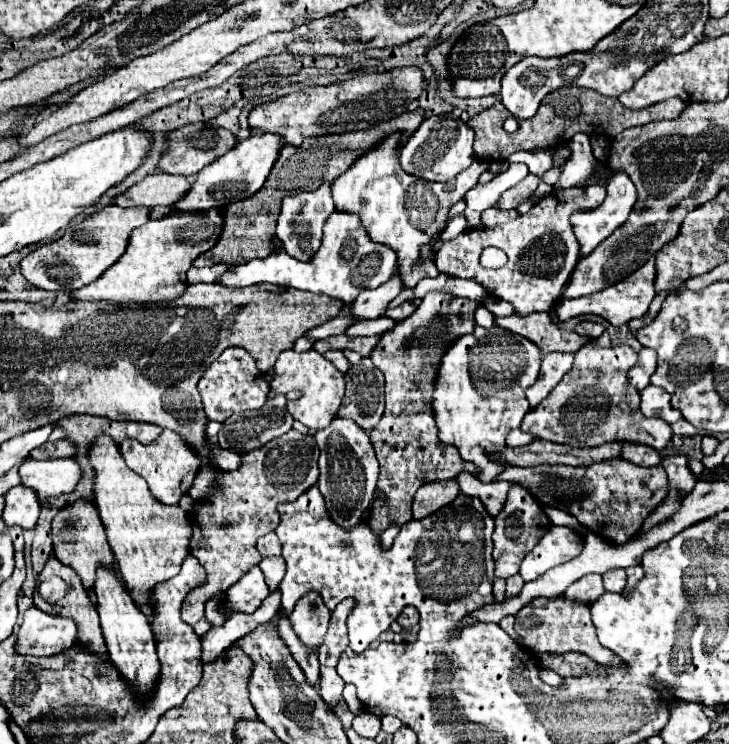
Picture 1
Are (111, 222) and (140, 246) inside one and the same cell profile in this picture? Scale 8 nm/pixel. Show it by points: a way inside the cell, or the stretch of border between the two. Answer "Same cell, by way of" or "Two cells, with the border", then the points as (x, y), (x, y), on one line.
Two cells, with the border (107, 270), (107, 268), (110, 268), (117, 262), (123, 255), (123, 252), (126, 252), (131, 232), (148, 221)

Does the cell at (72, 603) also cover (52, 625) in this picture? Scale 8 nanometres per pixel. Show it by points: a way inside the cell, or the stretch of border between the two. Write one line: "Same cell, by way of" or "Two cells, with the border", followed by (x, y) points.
Two cells, with the border (41, 611), (48, 612), (48, 615), (61, 615), (66, 616), (70, 619), (75, 619), (77, 627), (76, 643)

